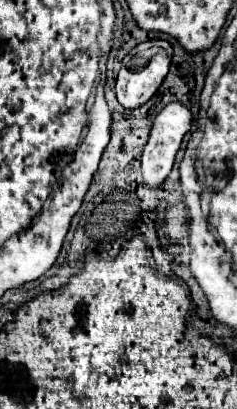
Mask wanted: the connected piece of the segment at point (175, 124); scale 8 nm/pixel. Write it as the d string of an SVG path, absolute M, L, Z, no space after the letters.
M172 101L154 119L150 139L142 153L142 175L150 187L160 187L172 171L184 135L192 129L192 111Z

